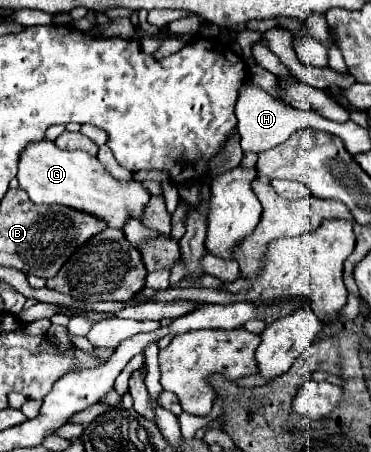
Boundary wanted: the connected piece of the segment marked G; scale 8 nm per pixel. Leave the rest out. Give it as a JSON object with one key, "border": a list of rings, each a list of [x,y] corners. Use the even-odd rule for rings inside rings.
{"border":[[[41,140],[25,148],[19,160],[17,178],[19,186],[35,204],[69,206],[73,210],[97,216],[99,220],[107,222],[107,226],[119,230],[123,230],[127,218],[143,222],[143,212],[151,198],[149,190],[141,182],[115,180],[97,160],[97,156],[91,156],[83,150],[59,150],[49,140]]]}

